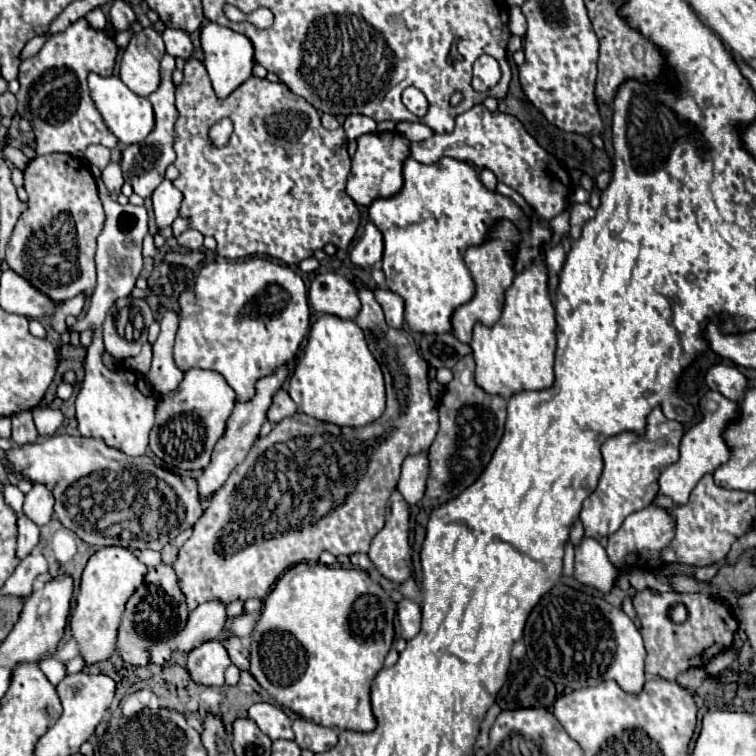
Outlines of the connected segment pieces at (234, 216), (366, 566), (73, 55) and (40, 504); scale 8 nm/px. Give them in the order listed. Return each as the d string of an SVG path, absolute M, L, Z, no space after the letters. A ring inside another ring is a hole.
M196 58L186 60L184 82L176 88L176 108L180 118L176 122L174 166L180 170L180 178L174 180L174 186L184 196L180 216L190 220L190 228L202 232L204 236L214 236L218 242L216 252L220 256L236 260L252 254L266 254L286 264L298 264L304 258L314 256L316 250L330 242L338 248L348 248L356 236L360 212L356 202L346 194L350 158L346 152L346 136L342 128L326 130L320 122L320 114L316 108L312 108L312 104L292 94L286 84L274 84L266 78L252 76L222 100L216 96L216 92L212 92L208 72ZM222 118L232 118L234 132L230 142L218 148L210 140L210 128ZM258 148L268 148L268 168L254 166Z
M356 553L350 556L350 561L355 567L359 567L366 571L375 570L372 562L365 553Z
M84 18L70 24L64 32L50 36L38 54L20 64L18 82L18 114L26 118L36 134L36 154L64 152L78 154L88 144L102 144L114 148L116 136L108 132L94 102L88 94L86 76L96 72L110 76L114 72L118 48L106 30L94 30Z
M34 484L32 490L26 494L22 512L28 518L32 518L38 526L44 526L46 522L50 522L52 512L54 512L52 490L46 484Z

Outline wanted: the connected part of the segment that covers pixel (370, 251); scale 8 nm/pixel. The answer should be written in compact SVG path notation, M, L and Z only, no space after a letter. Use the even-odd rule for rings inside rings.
M372 222L366 224L364 234L350 252L350 258L362 268L372 268L378 262L382 262L382 234Z

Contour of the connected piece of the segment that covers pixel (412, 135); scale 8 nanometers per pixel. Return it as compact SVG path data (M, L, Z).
M398 122L396 124L396 130L404 136L404 138L408 138L410 142L420 142L420 140L426 140L426 138L430 138L434 132L426 126L426 124L422 124L422 122Z

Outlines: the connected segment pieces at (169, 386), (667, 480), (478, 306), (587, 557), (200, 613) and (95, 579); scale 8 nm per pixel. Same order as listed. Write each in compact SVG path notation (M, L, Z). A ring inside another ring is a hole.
M166 312L162 316L160 326L162 330L156 344L152 346L152 366L150 366L150 372L146 374L146 380L156 394L164 396L180 384L184 374L180 368L176 368L174 356L172 356L174 336L178 330L178 316L174 312Z
M712 390L700 398L698 408L700 408L702 418L700 422L696 422L696 426L692 426L684 434L682 448L680 448L682 450L680 460L668 466L660 474L660 494L670 496L676 504L686 504L698 480L704 474L714 472L720 464L724 464L724 460L728 460L728 444L724 444L724 436L720 436L720 432L724 432L724 424L728 424L728 420L736 420L736 416L740 416L740 402L732 402L720 392L712 392Z
M500 222L494 226L488 242L484 242L482 246L472 246L468 248L466 256L464 256L464 262L466 262L466 268L476 284L476 292L472 296L470 302L458 306L452 314L452 334L468 344L470 338L472 338L472 328L480 322L484 326L494 326L500 316L502 316L502 304L504 304L504 292L512 286L512 280L514 280L514 266L512 266L512 252L516 250L516 244L520 240L520 234L518 230L510 224L510 222Z
M584 536L576 546L574 578L580 584L598 588L600 592L610 592L618 576L616 566L608 560L602 544L590 536Z
M208 600L200 604L194 612L190 612L186 628L172 636L172 648L190 652L202 642L218 638L226 624L226 618L226 604L220 604L220 600Z
M108 546L94 552L84 568L80 592L76 598L76 608L70 618L70 628L74 634L74 640L80 646L80 654L86 662L86 666L92 666L96 662L104 662L112 656L116 638L118 638L118 626L124 612L124 604L134 594L138 584L142 582L146 574L146 566L128 550L122 546Z

